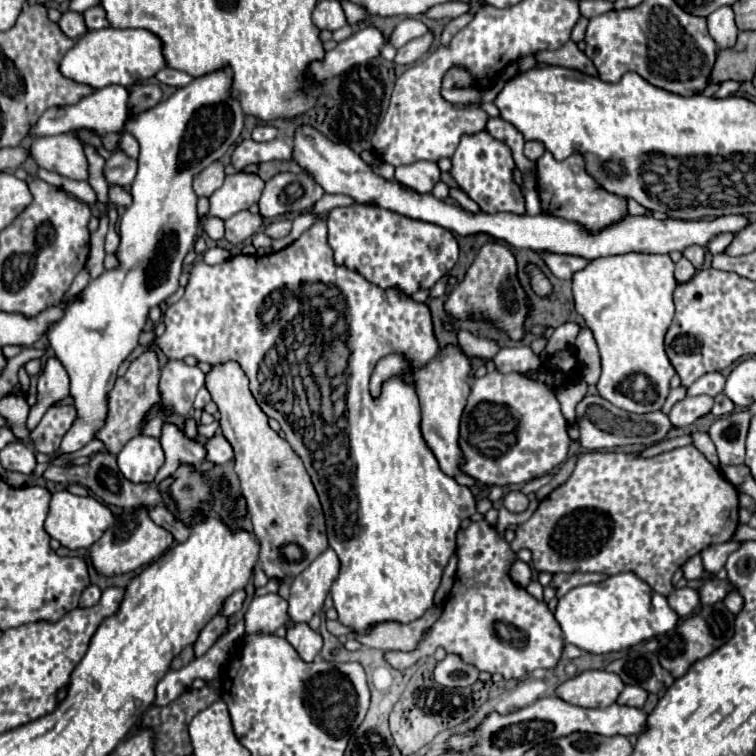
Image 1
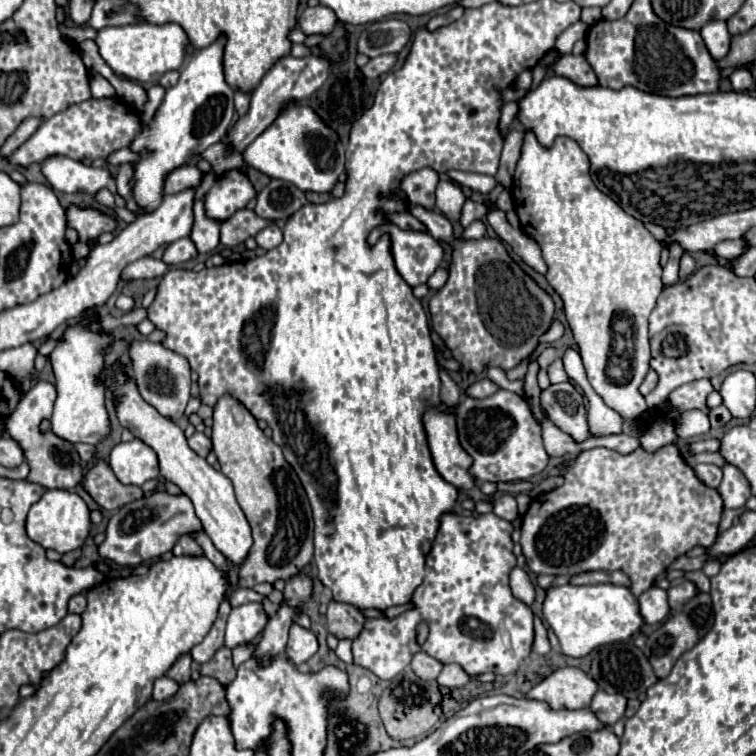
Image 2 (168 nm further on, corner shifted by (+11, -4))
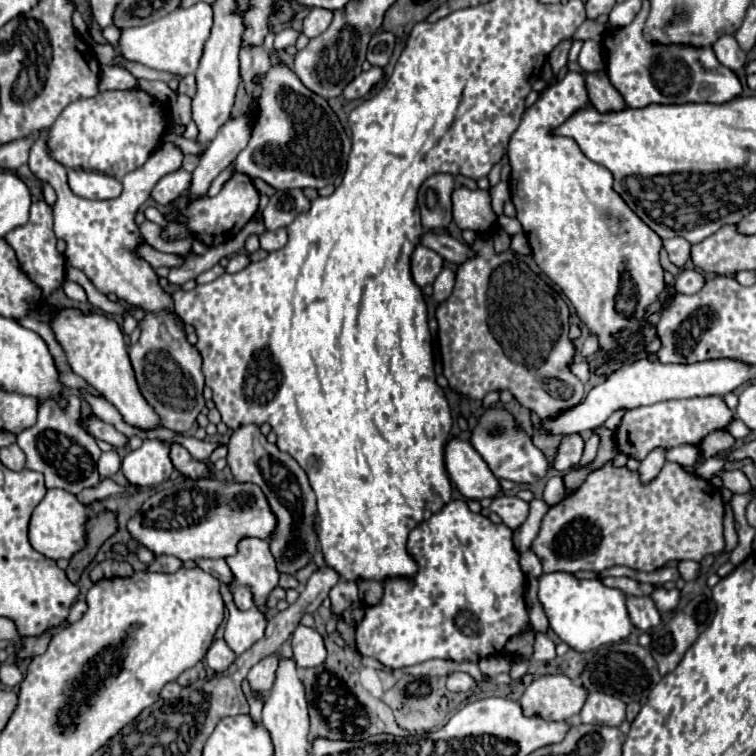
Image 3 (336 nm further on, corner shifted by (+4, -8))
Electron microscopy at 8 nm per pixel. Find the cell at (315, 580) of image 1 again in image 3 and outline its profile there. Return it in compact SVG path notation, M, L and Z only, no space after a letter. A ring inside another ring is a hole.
M271 654L267 658L263 658L255 668L249 670L247 682L251 686L253 692L257 694L267 694L271 690L271 684L275 680L275 664L279 662L277 654Z

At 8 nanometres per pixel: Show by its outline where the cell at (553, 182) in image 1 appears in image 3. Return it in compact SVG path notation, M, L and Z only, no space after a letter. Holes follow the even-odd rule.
M567 72L563 80L559 80L555 86L547 86L541 92L539 100L523 112L521 124L517 126L517 130L509 140L507 148L511 164L509 188L513 206L517 210L517 220L521 222L525 236L531 244L533 260L565 292L565 296L575 306L579 318L587 324L589 332L599 336L599 346L609 354L613 354L607 366L597 370L599 374L607 376L621 364L631 362L627 358L627 352L619 352L615 334L619 330L631 330L631 334L637 334L645 322L647 314L645 310L657 300L665 284L663 284L663 268L659 264L661 238L613 190L613 176L605 166L589 160L573 138L553 134L553 128L561 126L569 116L587 106L591 106L591 100L585 86L585 74L581 72ZM625 278L627 292L619 292L621 282Z

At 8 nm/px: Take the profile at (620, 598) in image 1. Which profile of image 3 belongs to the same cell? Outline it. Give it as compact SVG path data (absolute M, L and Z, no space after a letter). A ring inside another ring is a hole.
M549 572L541 574L537 580L537 600L543 606L551 630L573 650L589 652L603 644L621 642L631 634L633 626L627 616L623 592L607 588L601 580L579 580L569 572Z

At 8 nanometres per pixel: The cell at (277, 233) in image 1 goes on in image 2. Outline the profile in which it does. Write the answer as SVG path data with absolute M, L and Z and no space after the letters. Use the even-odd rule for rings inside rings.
M268 226L264 228L258 236L256 236L256 242L260 248L264 250L270 250L270 248L276 248L280 242L282 242L282 230L278 226Z

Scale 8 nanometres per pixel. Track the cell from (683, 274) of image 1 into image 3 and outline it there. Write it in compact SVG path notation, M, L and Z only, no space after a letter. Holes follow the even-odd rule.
M679 236L675 238L669 238L669 240L663 240L663 248L667 250L669 254L669 260L677 266L677 268L683 268L689 260L689 248L691 244Z

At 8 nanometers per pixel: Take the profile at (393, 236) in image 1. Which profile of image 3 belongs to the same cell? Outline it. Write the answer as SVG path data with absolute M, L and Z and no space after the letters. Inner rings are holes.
M419 244L411 258L411 270L413 270L415 282L423 288L425 284L435 282L437 274L443 270L443 258L437 252Z

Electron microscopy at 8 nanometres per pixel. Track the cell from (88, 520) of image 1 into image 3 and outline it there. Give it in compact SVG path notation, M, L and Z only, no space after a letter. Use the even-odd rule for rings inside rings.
M59 488L47 490L43 500L35 506L29 522L29 542L31 546L53 560L59 558L71 558L75 552L79 552L85 546L85 506L71 496L69 492L63 492Z

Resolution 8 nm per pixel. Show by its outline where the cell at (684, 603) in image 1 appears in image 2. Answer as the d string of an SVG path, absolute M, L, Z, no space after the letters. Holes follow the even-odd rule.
M652 586L648 592L644 592L638 598L638 604L640 604L640 614L644 616L644 620L648 624L658 624L658 622L666 620L668 612L670 612L668 594L666 594L666 590L662 590L658 586Z

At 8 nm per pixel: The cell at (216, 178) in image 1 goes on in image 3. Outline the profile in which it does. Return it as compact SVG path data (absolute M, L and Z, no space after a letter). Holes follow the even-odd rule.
M175 170L167 176L163 176L155 188L151 190L151 198L161 204L161 206L167 206L171 200L175 200L187 186L191 184L191 174L187 170Z

